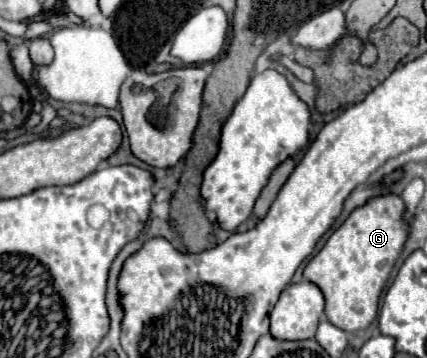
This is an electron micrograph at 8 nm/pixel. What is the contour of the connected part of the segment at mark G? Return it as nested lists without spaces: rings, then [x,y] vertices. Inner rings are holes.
[[[393,192],[369,198],[329,236],[327,244],[305,266],[303,276],[321,288],[327,302],[325,316],[331,324],[343,328],[345,332],[355,332],[373,322],[379,294],[403,250],[407,236],[409,222],[405,220],[405,202]]]

